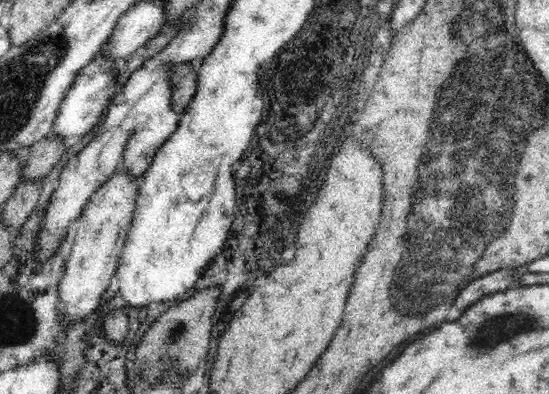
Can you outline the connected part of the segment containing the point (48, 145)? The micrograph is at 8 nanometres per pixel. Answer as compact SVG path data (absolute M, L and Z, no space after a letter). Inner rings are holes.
M53 133L34 142L27 149L19 150L18 157L23 163L20 180L43 179L65 152L64 138L59 138Z

